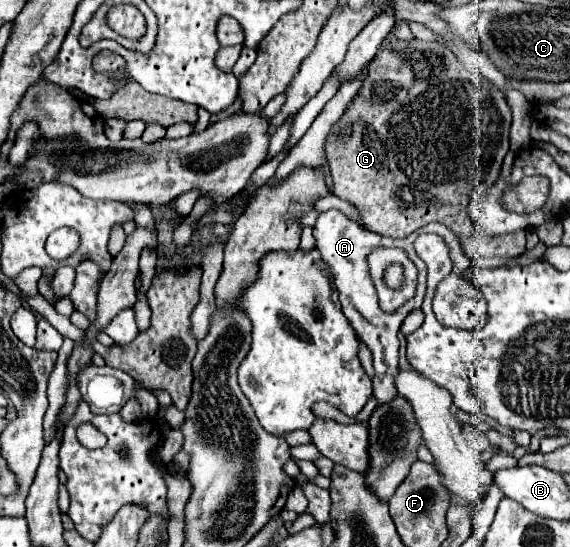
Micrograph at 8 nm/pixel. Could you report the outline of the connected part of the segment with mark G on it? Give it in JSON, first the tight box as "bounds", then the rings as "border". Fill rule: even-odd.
{"bounds":[326,40,526,258],"border":[[[422,40],[384,42],[382,50],[368,66],[362,88],[328,134],[332,136],[332,132],[340,132],[344,124],[352,124],[352,136],[336,144],[328,144],[326,138],[334,194],[354,204],[362,214],[364,226],[382,236],[404,238],[430,222],[440,222],[458,236],[468,258],[516,258],[526,252],[524,232],[488,238],[474,228],[468,216],[474,186],[490,188],[500,176],[502,160],[510,146],[510,122],[512,112],[502,92],[490,86],[488,80],[472,74],[448,46]]]}

